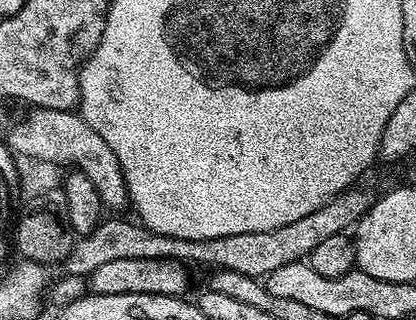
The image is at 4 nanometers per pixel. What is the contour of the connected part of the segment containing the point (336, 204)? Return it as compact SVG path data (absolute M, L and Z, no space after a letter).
M359 189L342 190L336 198L330 198L321 208L317 208L317 212L309 212L309 216L301 216L301 220L293 220L293 224L285 224L281 228L273 228L269 232L245 232L241 236L217 236L217 240L177 240L173 236L161 236L161 232L153 232L130 217L127 219L119 218L123 216L111 216L115 218L107 216L100 221L97 228L93 228L93 232L76 237L72 241L71 251L67 259L61 263L61 270L63 274L89 276L93 272L93 268L98 268L99 265L105 264L109 260L174 258L176 262L184 264L196 262L199 266L207 266L206 268L245 272L245 276L253 276L263 280L266 279L268 274L285 264L304 261L309 256L309 252L313 252L313 248L317 248L317 244L322 244L328 236L350 231L352 227L360 222L367 214L369 197L367 198L365 191Z

